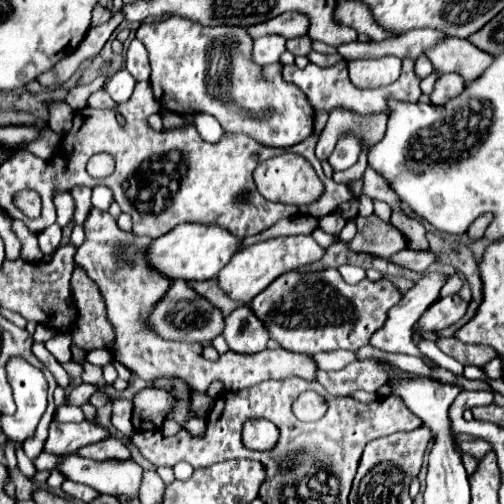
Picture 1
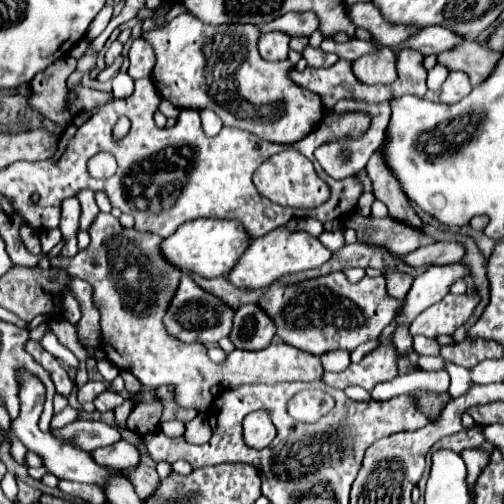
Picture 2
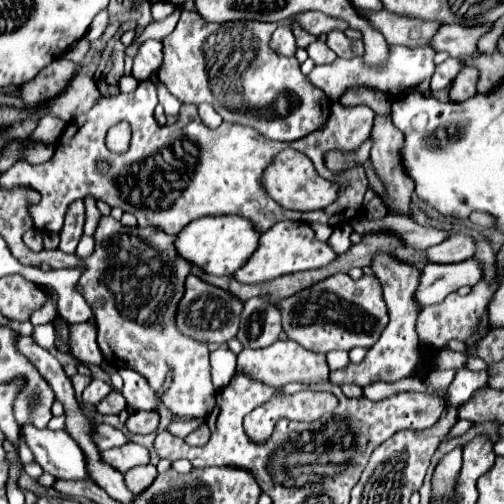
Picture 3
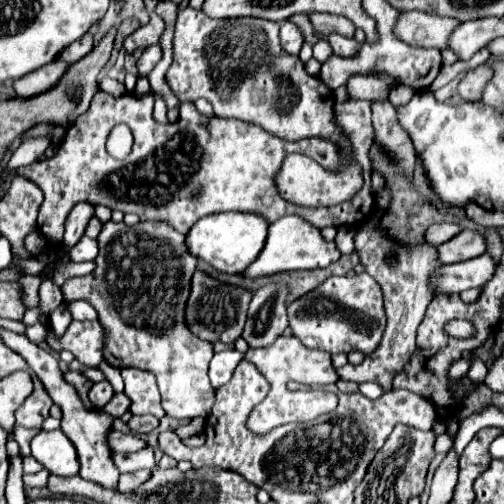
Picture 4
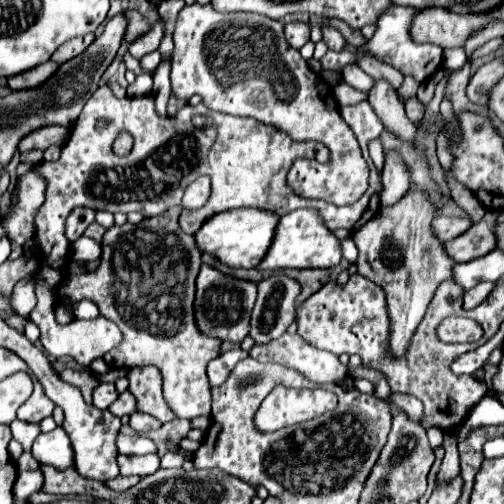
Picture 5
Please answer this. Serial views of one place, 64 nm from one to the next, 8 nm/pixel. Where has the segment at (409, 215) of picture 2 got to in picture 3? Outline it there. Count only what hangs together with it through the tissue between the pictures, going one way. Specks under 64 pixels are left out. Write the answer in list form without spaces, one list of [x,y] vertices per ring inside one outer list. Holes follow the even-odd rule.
[[[376,116],[372,128],[372,166],[382,176],[388,198],[382,198],[384,204],[392,204],[398,210],[408,210],[408,202],[412,198],[414,186],[410,176],[404,172],[404,164],[400,160],[400,150],[404,146],[404,134],[392,124],[388,116]]]

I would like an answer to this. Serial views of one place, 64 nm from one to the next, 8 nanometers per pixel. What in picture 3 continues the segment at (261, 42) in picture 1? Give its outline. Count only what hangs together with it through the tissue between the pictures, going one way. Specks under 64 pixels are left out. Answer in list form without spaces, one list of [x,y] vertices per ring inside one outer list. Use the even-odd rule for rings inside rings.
[[[280,24],[280,26],[278,26],[278,30],[272,34],[270,46],[272,46],[278,54],[294,56],[294,52],[296,52],[298,46],[296,46],[296,38],[294,38],[294,34],[292,34],[292,30],[290,30],[288,24]]]

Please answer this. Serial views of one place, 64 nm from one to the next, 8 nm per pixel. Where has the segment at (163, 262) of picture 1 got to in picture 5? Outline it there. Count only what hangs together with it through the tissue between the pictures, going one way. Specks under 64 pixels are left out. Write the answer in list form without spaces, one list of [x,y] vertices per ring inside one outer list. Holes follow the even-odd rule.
[[[236,208],[226,210],[212,220],[206,220],[204,226],[196,234],[196,244],[202,252],[208,252],[216,258],[220,258],[224,264],[232,268],[256,268],[260,260],[264,260],[268,246],[272,246],[272,236],[276,234],[276,224],[280,222],[280,216],[272,210],[260,210],[260,208]]]

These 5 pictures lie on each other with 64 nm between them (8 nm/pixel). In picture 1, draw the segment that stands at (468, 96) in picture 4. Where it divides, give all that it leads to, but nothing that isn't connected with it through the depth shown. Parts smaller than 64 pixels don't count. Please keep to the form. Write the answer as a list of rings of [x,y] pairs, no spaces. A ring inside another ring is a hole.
[[[442,74],[430,94],[432,104],[446,104],[452,96],[458,96],[464,90],[464,78],[460,74]]]

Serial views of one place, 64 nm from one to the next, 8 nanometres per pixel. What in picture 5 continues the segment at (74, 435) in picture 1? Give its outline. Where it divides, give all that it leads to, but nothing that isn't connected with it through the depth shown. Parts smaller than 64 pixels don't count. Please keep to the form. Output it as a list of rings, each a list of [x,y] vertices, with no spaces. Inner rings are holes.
[[[132,434],[132,436],[118,436],[116,440],[120,454],[136,454],[136,456],[144,456],[144,454],[156,454],[158,448],[156,444],[142,434]]]

